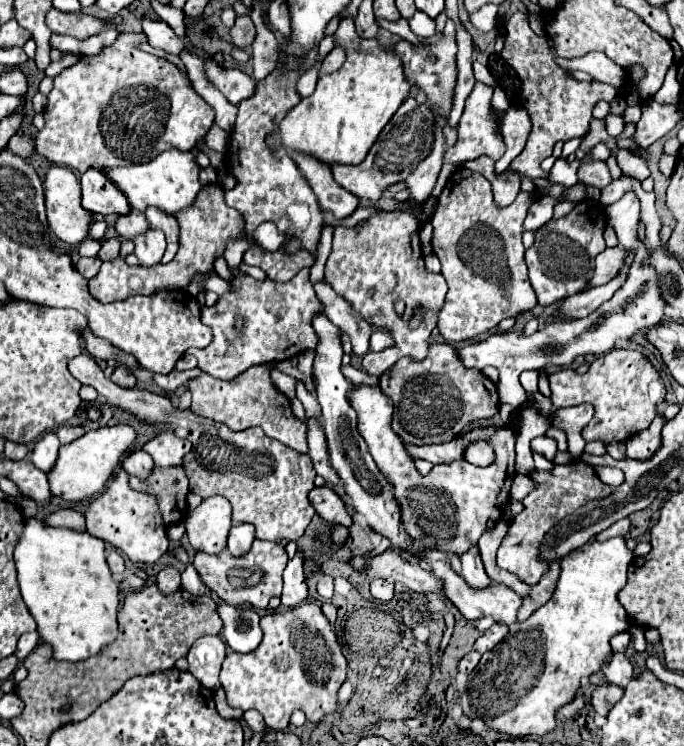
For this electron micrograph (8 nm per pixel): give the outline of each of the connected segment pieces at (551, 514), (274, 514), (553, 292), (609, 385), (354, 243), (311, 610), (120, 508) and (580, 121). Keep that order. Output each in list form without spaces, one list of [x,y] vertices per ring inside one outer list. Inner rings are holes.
[[[574,459],[568,465],[556,465],[550,471],[536,471],[534,469],[534,471],[530,471],[528,477],[536,483],[536,489],[530,491],[522,499],[524,511],[518,513],[512,519],[506,537],[504,537],[502,545],[498,547],[496,561],[498,561],[500,569],[506,569],[506,571],[514,573],[518,579],[522,579],[522,583],[534,585],[548,571],[548,565],[538,557],[538,553],[540,553],[538,545],[540,545],[542,537],[546,535],[546,531],[556,521],[560,521],[562,517],[566,517],[574,509],[578,509],[580,505],[610,495],[610,487],[604,485],[598,479],[596,471],[590,465],[586,465],[584,461],[580,461],[580,459]]]
[[[78,355],[68,365],[74,379],[82,385],[94,387],[102,399],[110,405],[134,413],[138,419],[150,423],[166,423],[180,439],[188,439],[194,449],[182,461],[182,467],[190,481],[190,491],[202,499],[210,495],[222,495],[232,505],[232,525],[252,523],[256,527],[256,537],[274,541],[278,545],[288,545],[304,535],[308,523],[314,517],[314,507],[308,501],[308,493],[314,489],[316,471],[308,455],[302,455],[278,441],[266,437],[262,429],[250,427],[244,431],[232,431],[230,427],[208,421],[194,415],[190,409],[178,411],[172,403],[156,393],[142,391],[138,387],[124,389],[112,383],[98,363],[90,355]]]
[[[582,199],[580,203],[574,205],[574,209],[568,215],[554,219],[536,231],[534,245],[526,249],[526,265],[528,265],[528,279],[534,287],[540,305],[552,305],[554,301],[560,301],[566,295],[582,291],[586,281],[592,277],[596,251],[606,249],[602,237],[604,229],[606,229],[606,215],[600,203],[584,203]]]
[[[612,349],[598,357],[584,375],[572,369],[558,371],[550,375],[550,401],[552,415],[560,407],[574,407],[580,403],[590,403],[594,407],[594,417],[582,429],[584,441],[626,441],[634,433],[648,429],[650,421],[656,417],[658,405],[664,401],[666,389],[660,383],[658,371],[648,363],[648,359],[630,349]]]
[[[404,211],[394,213],[376,213],[364,221],[360,221],[354,227],[336,227],[334,229],[334,241],[332,241],[332,253],[326,261],[326,281],[334,287],[338,295],[342,295],[346,301],[352,303],[352,307],[362,313],[362,317],[380,329],[388,329],[394,337],[396,345],[390,349],[384,349],[380,353],[366,353],[362,357],[362,369],[368,375],[380,377],[386,369],[390,369],[400,357],[408,355],[416,361],[424,359],[428,353],[428,339],[432,329],[438,321],[438,309],[444,303],[444,295],[448,291],[446,281],[440,277],[440,273],[430,273],[424,267],[422,251],[420,251],[420,239],[418,239],[418,223],[412,215]],[[374,289],[372,295],[368,291]],[[394,299],[402,299],[406,303],[406,311],[402,317],[394,313]],[[414,311],[424,311],[424,321],[412,329],[408,321],[412,319]]]
[[[300,603],[296,607],[284,607],[274,613],[268,613],[260,619],[264,639],[258,645],[258,649],[250,653],[228,653],[222,671],[220,671],[220,683],[226,689],[228,703],[232,707],[238,707],[242,711],[256,709],[262,713],[264,723],[270,729],[286,729],[290,723],[290,715],[294,709],[302,709],[306,713],[306,719],[310,723],[320,721],[324,715],[332,713],[338,703],[338,689],[346,679],[348,661],[342,655],[342,649],[338,645],[336,633],[322,613],[320,605],[316,603]]]
[[[120,469],[108,481],[106,489],[90,501],[88,509],[84,511],[84,517],[86,517],[86,531],[126,553],[132,563],[156,563],[160,555],[164,555],[166,527],[162,521],[158,501],[150,493],[134,491],[128,485],[128,473],[124,469]]]
[[[516,11],[506,23],[506,39],[504,39],[504,49],[500,57],[518,73],[522,85],[520,85],[516,103],[520,106],[522,103],[522,107],[528,111],[530,121],[532,121],[528,143],[524,151],[510,163],[508,169],[514,171],[520,179],[546,178],[548,173],[540,169],[540,163],[542,159],[552,155],[554,143],[584,135],[592,119],[592,107],[600,99],[606,99],[606,101],[616,99],[618,89],[606,83],[598,83],[598,81],[586,83],[586,81],[576,81],[568,77],[568,71],[556,65],[546,37],[540,37],[530,29],[528,15],[522,11]],[[544,55],[546,55],[546,65],[544,65]]]

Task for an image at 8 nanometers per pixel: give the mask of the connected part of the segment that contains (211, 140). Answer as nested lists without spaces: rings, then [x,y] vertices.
[[[214,123],[204,138],[204,141],[211,150],[226,154],[228,151],[227,142],[229,136],[230,134],[228,132],[220,129],[220,127]]]

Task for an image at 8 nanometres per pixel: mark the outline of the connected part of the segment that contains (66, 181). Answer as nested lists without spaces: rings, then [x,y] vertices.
[[[52,165],[44,179],[44,201],[46,201],[46,215],[48,215],[48,229],[64,243],[78,245],[88,237],[90,231],[90,211],[86,211],[80,203],[80,183],[76,175],[62,165]]]

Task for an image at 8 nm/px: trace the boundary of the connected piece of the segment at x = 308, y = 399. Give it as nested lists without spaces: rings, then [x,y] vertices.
[[[300,381],[296,383],[296,397],[300,399],[300,403],[302,403],[304,411],[306,411],[306,421],[310,421],[310,419],[320,421],[320,405],[318,405],[314,395],[310,395],[306,389],[302,389]]]

